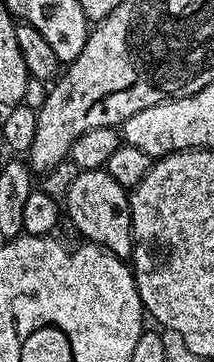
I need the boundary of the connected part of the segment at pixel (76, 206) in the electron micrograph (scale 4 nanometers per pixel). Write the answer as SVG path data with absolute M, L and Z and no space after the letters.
M87 168L81 170L75 182L71 183L63 197L63 208L67 213L67 220L70 220L79 231L82 232L84 239L90 244L98 244L100 248L105 248L111 254L122 258L132 257L133 254L133 223L129 213L129 192L111 174L107 174L104 168Z

